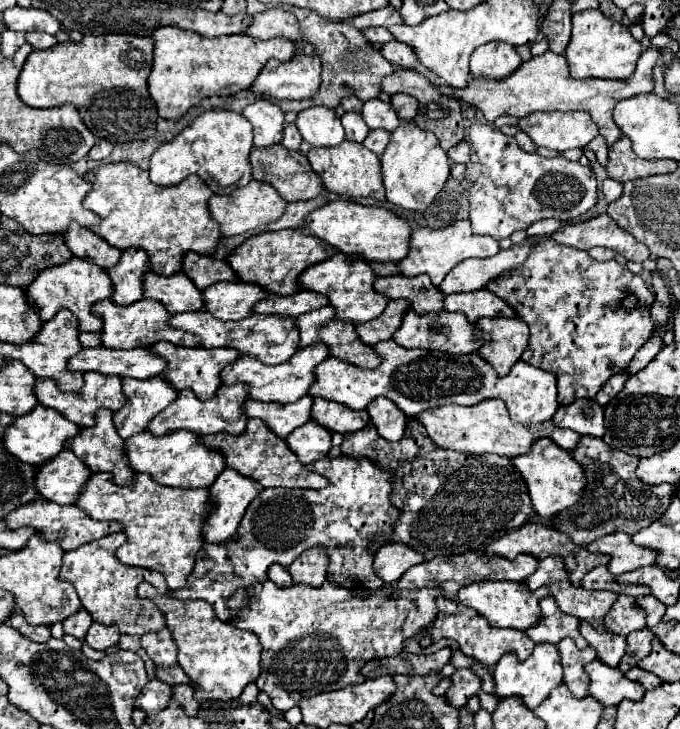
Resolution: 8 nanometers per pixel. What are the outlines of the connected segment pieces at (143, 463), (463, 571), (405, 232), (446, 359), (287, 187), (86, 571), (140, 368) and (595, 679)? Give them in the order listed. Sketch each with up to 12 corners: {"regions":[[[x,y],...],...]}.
{"regions":[[[189,430],[125,440],[137,472],[207,488],[225,456]],[[477,552],[435,556],[409,568],[399,590],[441,588],[457,598],[473,580],[523,582],[539,560]],[[335,200],[307,232],[367,262],[401,262],[411,226],[383,206]],[[375,348],[363,370],[329,356],[309,394],[411,418],[501,398],[523,426],[559,408],[555,376],[523,360],[501,378],[479,354]],[[281,144],[251,150],[253,178],[287,200],[311,200],[323,182],[305,154]],[[117,532],[65,552],[69,580],[95,622],[121,634],[165,628],[165,616],[137,596],[165,578],[127,566]],[[137,346],[83,348],[69,360],[77,372],[151,378],[167,364]],[[599,658],[585,666],[589,694],[605,706],[641,700],[645,688]]]}

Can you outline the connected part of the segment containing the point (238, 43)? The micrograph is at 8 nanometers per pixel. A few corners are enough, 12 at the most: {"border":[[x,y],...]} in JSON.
{"border":[[153,32],[149,92],[161,118],[247,90],[295,42]]}

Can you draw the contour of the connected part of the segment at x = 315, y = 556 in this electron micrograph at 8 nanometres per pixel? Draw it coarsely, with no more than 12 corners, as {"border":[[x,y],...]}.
{"border":[[315,546],[289,566],[293,582],[321,586],[329,556]]}

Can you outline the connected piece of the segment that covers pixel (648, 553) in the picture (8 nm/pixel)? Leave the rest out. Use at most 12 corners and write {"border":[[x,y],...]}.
{"border":[[625,532],[603,536],[589,552],[609,554],[615,576],[655,564],[657,552]]}

